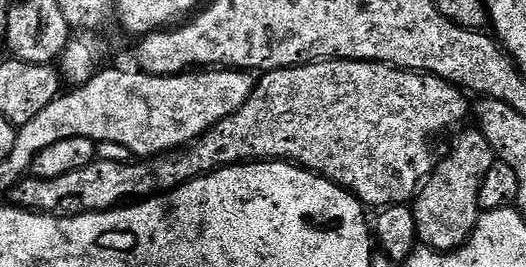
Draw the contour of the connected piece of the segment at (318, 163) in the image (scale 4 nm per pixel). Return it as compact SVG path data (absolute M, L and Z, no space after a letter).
M329 59L314 61L311 65L294 65L290 69L274 69L257 80L256 90L241 109L222 119L213 129L207 129L183 151L151 159L97 159L82 167L82 171L70 171L70 175L58 175L58 179L25 177L26 209L32 213L46 213L50 217L102 213L106 209L117 208L125 199L163 195L215 169L247 165L249 161L287 161L299 165L340 185L368 207L408 205L432 175L432 140L439 133L454 128L467 113L469 116L470 101L468 105L467 99L457 86L440 77L425 76L378 61Z

